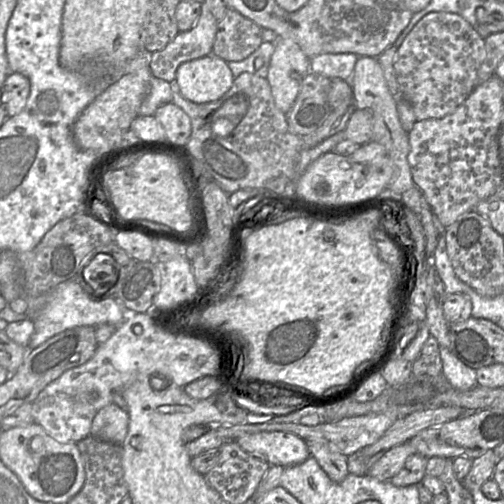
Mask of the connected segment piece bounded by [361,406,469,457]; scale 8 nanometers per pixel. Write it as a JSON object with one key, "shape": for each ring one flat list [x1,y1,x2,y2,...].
{"shape":[[441,406,415,411,403,418,398,418,386,432,373,444,361,449,361,455,372,457,378,452,387,450,409,441,420,431,441,425,469,413,459,406]]}

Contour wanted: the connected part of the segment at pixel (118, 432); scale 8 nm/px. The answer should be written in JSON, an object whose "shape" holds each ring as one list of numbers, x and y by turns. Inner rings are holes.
{"shape":[[112,403,97,412,92,421,90,435,121,445,127,435,128,426,128,412]]}

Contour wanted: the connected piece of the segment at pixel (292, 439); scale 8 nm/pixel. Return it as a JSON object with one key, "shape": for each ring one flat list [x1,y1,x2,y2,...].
{"shape":[[290,432,249,433,237,438,236,442,243,450,270,465,287,467,301,463,310,457,306,441]]}

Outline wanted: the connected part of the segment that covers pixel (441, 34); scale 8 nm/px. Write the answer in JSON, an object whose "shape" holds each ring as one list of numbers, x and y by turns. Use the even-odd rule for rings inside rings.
{"shape":[[432,12,419,21,398,48,394,69,399,96,412,107,417,121,440,119,454,112,476,87,485,40,461,16]]}

